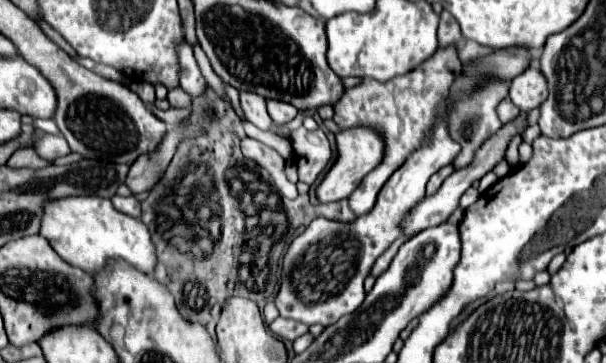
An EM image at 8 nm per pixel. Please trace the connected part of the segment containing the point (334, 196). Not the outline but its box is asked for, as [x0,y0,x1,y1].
[317,128,385,202]

